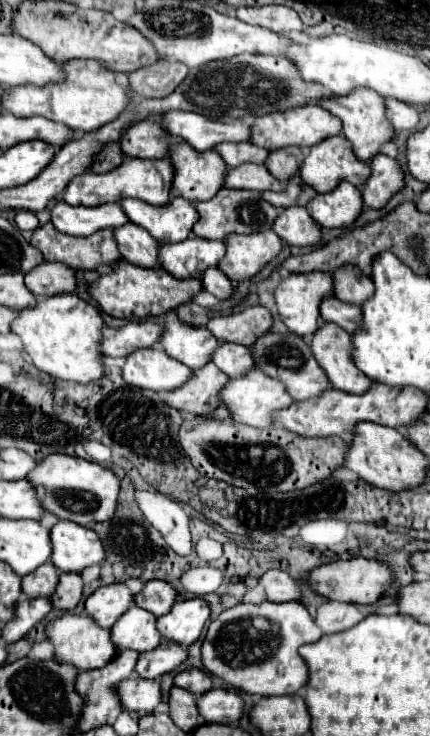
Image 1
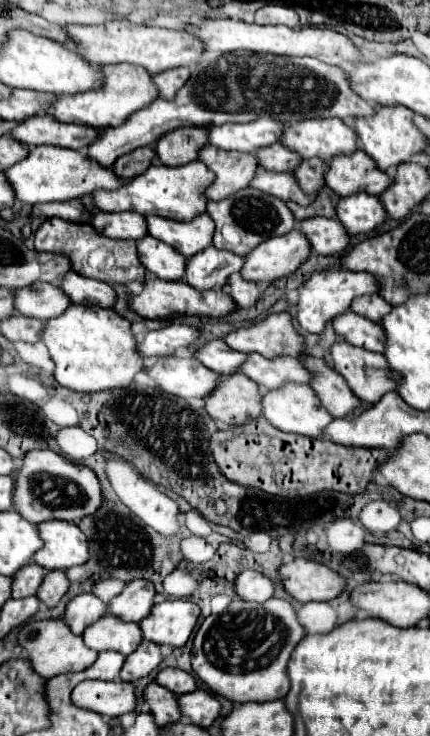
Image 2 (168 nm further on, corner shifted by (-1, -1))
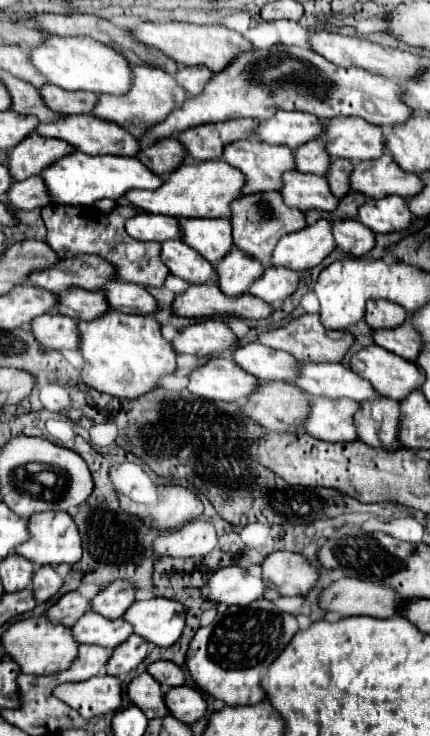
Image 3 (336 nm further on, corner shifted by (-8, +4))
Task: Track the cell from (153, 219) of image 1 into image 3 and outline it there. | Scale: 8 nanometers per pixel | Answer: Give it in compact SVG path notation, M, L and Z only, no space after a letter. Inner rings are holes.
M178 218L180 238L184 244L202 254L208 262L218 262L232 248L230 220L228 218Z

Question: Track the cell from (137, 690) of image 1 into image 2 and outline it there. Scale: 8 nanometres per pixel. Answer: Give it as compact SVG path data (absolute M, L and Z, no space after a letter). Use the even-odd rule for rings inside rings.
M83 681L71 691L75 707L121 717L135 709L135 687L125 681Z

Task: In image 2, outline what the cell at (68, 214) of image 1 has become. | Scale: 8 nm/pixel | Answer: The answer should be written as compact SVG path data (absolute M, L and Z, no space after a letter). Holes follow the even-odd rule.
M133 211L123 213L95 213L93 221L89 221L97 231L103 235L109 235L111 239L143 239L149 235L147 231L147 219Z

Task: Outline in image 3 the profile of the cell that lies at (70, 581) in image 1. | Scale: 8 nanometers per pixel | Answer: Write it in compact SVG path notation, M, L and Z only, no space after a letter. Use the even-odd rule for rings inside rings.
M40 566L32 578L36 602L50 600L62 588L62 584L64 580L58 576L58 572L52 566Z

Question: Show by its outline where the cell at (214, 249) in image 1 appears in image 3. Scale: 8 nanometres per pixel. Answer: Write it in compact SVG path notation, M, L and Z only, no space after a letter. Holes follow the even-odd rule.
M232 248L228 256L218 260L216 264L216 284L224 294L228 296L240 296L246 294L248 288L260 274L264 272L260 260L244 254L238 248Z

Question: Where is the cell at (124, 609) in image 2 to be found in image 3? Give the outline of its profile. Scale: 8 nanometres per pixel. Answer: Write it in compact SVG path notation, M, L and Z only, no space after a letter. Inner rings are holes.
M114 580L108 588L104 588L94 600L92 610L102 614L104 618L122 618L128 606L136 602L136 586L132 580Z

